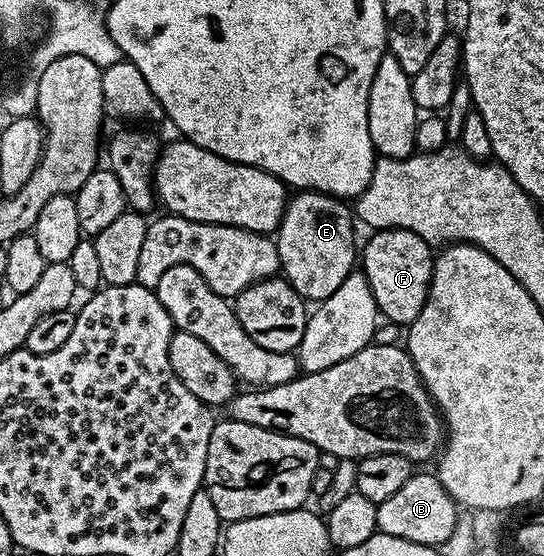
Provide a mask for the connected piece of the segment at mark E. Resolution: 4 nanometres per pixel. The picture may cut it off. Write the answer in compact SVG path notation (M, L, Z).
M298 190L285 204L285 212L275 232L280 274L306 301L331 297L355 269L359 247L353 244L355 215L348 202L318 191Z

